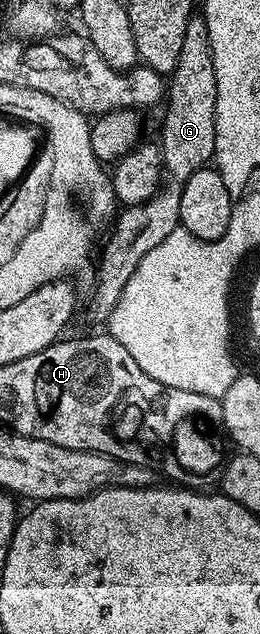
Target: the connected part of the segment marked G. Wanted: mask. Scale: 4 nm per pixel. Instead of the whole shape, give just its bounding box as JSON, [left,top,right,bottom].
[90,16,216,322]

